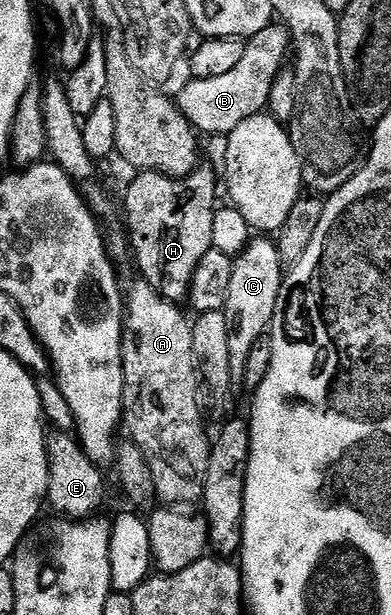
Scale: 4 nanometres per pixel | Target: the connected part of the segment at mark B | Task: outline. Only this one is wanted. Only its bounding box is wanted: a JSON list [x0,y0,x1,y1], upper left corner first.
[175,23,291,137]

